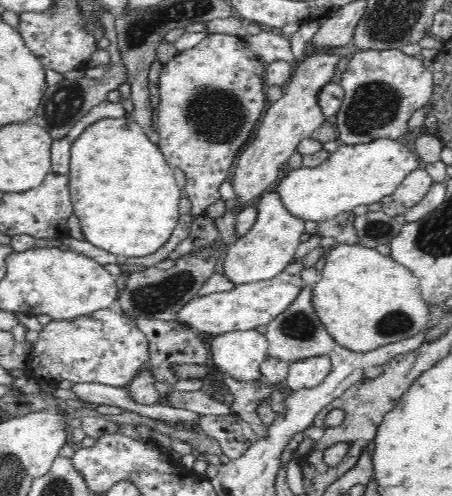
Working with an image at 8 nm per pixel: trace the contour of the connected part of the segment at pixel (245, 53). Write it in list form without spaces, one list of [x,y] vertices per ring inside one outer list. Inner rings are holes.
[[[208,33],[194,48],[182,50],[174,56],[172,61],[168,61],[162,66],[162,72],[159,76],[159,103],[158,103],[158,116],[157,116],[157,145],[160,152],[165,156],[167,163],[173,168],[178,167],[186,174],[186,186],[184,186],[183,194],[187,197],[191,204],[191,216],[195,219],[202,216],[206,212],[206,208],[215,204],[220,200],[219,187],[223,182],[226,182],[229,174],[231,173],[231,166],[233,160],[239,152],[239,148],[251,137],[253,128],[259,122],[259,116],[263,111],[265,96],[263,93],[263,78],[265,68],[262,66],[262,61],[259,60],[258,55],[252,51],[241,37],[224,33]]]

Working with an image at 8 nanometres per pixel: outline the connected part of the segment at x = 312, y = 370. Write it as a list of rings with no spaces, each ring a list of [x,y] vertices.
[[[328,354],[304,357],[288,363],[286,384],[292,391],[315,388],[331,371],[331,358]]]

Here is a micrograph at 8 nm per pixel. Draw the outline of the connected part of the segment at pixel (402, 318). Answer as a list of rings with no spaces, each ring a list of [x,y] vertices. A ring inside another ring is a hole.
[[[338,243],[324,254],[324,268],[322,268],[322,276],[320,280],[315,284],[311,284],[312,290],[310,290],[310,302],[312,310],[316,314],[316,318],[320,321],[320,324],[326,329],[326,334],[332,338],[336,346],[345,348],[345,350],[351,350],[352,352],[370,352],[375,348],[380,348],[385,344],[392,344],[399,340],[409,339],[412,336],[419,334],[430,320],[430,308],[424,302],[422,298],[418,279],[412,274],[412,271],[408,267],[392,260],[389,256],[381,254],[375,248],[365,247],[364,245],[349,245]]]

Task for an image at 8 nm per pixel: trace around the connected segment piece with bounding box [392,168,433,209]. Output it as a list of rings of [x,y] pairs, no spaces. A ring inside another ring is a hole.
[[[419,168],[411,170],[400,181],[400,184],[396,186],[392,198],[404,204],[406,209],[412,208],[426,195],[432,181],[432,177],[430,177],[426,170]]]

